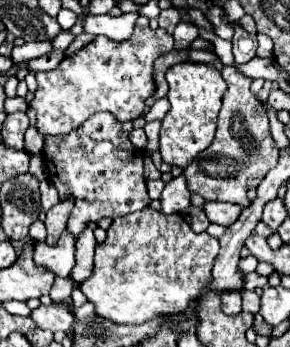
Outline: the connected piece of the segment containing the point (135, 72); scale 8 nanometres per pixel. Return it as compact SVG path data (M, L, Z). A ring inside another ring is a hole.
M140 16L134 34L128 40L114 42L106 36L96 36L74 56L64 58L54 70L36 72L38 90L30 108L38 114L38 132L50 136L68 134L98 112L110 112L118 122L142 116L144 102L156 92L152 64L160 54L166 54L172 48L174 38L164 28L152 30L148 18Z

